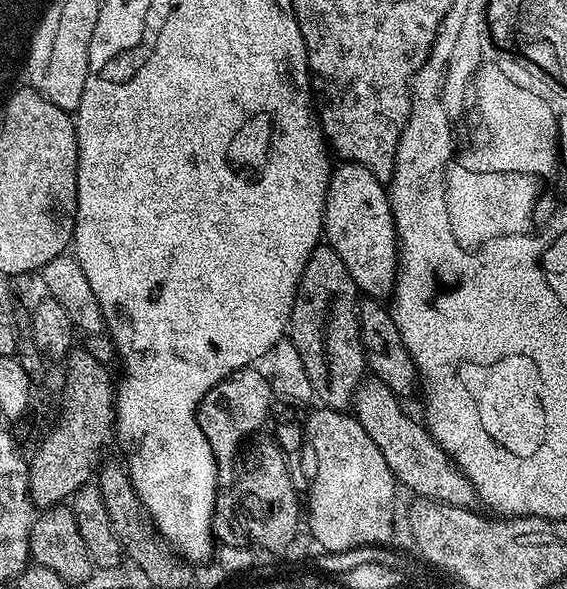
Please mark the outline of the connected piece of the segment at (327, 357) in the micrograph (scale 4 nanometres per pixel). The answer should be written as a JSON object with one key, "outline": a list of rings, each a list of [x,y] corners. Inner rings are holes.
{"outline":[[[317,245],[309,253],[303,276],[297,285],[287,336],[295,348],[299,348],[299,356],[303,360],[303,368],[307,368],[307,380],[311,380],[316,401],[330,410],[348,411],[354,392],[367,374],[358,305],[359,291],[343,260],[339,260],[329,245]]]}

